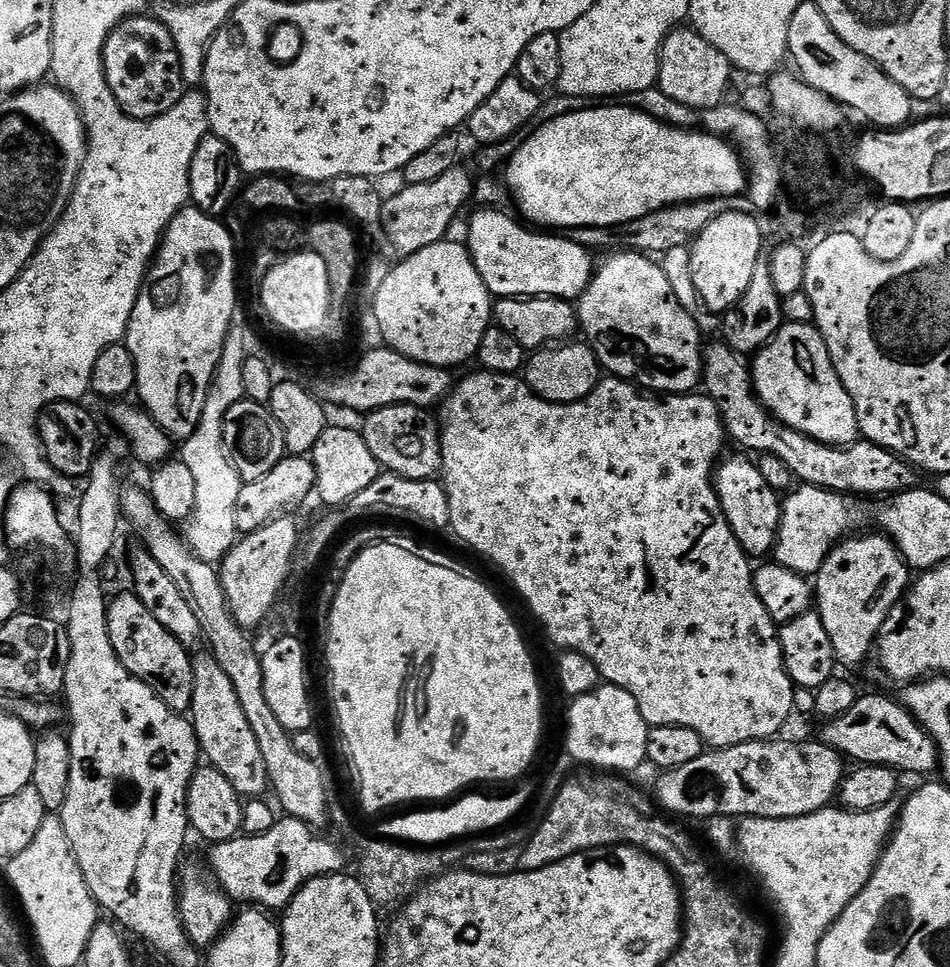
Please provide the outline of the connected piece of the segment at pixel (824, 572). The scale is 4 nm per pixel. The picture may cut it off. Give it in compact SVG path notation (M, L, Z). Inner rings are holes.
M853 534L832 549L826 562L822 562L822 570L814 577L814 608L820 613L826 634L830 634L830 646L834 646L834 654L841 665L860 664L870 656L879 637L880 627L893 608L903 601L909 587L910 569L896 545L883 534Z

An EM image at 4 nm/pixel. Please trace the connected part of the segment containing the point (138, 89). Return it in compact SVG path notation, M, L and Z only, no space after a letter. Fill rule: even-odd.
M148 14L129 15L112 31L104 47L104 73L118 106L135 120L149 120L166 114L186 91L178 46L174 46L170 30Z

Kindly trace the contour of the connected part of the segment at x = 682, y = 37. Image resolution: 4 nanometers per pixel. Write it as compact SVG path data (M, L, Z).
M677 26L664 39L660 48L660 79L658 87L670 98L686 107L703 110L725 103L728 83L734 77L734 69L706 38L702 38L691 26Z

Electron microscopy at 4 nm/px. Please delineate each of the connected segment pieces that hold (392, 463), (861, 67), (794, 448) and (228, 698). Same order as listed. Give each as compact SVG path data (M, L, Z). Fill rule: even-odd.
M391 404L367 413L363 420L366 446L370 446L384 472L411 480L431 480L441 471L440 426L429 409L416 404Z
M805 2L794 10L794 18L790 18L790 38L788 39L788 56L796 63L795 71L814 90L825 92L831 100L845 109L857 112L869 120L869 125L880 130L903 128L913 119L912 95L894 78L890 78L870 58L858 54L854 46L846 46L838 34L826 22L822 10L818 10L815 2Z
M727 342L719 343L709 343L705 347L702 388L718 406L731 443L733 440L755 454L782 458L800 484L818 486L828 492L855 494L861 498L884 498L917 487L917 469L882 446L861 439L842 448L833 448L775 420L752 390L752 373L745 357L734 351Z
M211 654L192 656L194 670L194 698L190 709L192 729L196 731L196 740L200 744L203 759L211 767L217 768L234 786L242 798L260 798L270 785L266 774L266 762L262 762L262 750L258 750L258 738L250 730L238 694L230 683L230 677L219 666Z

